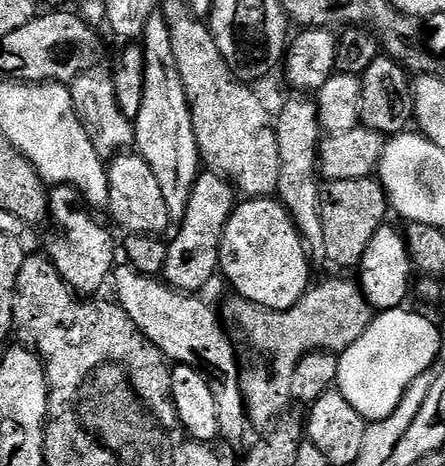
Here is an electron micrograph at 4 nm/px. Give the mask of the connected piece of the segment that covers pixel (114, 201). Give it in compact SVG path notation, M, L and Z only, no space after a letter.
M120 152L107 163L108 172L108 204L107 213L112 213L112 218L128 234L155 234L164 236L169 233L168 225L173 225L174 220L170 211L166 209L166 199L162 197L162 187L154 177L154 168L146 164L146 160L139 152Z

